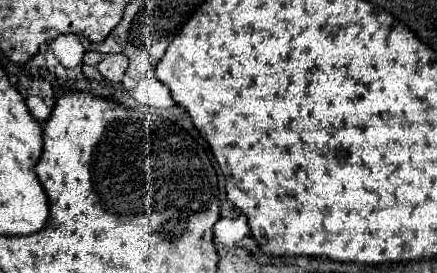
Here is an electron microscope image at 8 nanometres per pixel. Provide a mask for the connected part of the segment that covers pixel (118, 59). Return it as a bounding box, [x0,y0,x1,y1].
[84,51,128,83]

